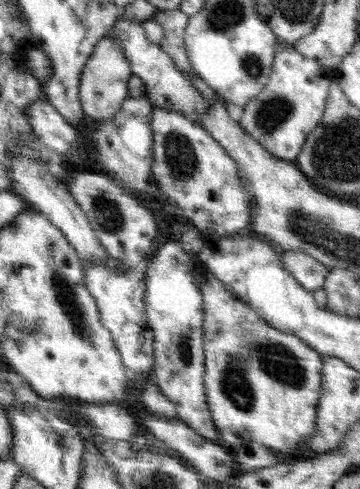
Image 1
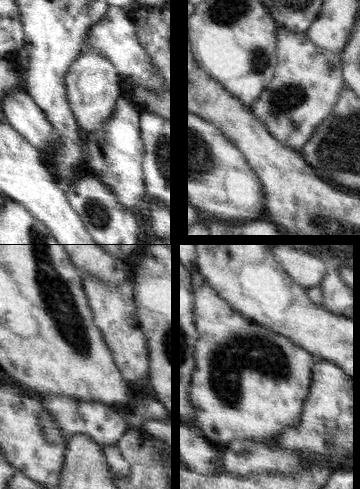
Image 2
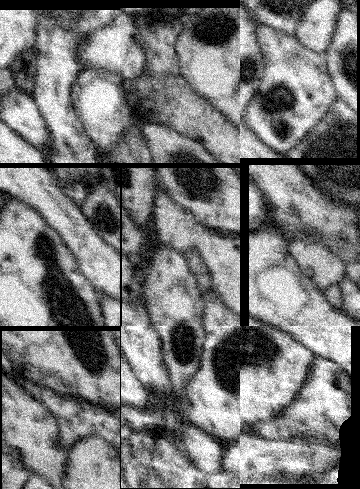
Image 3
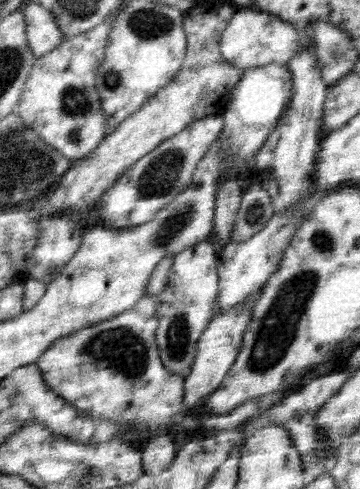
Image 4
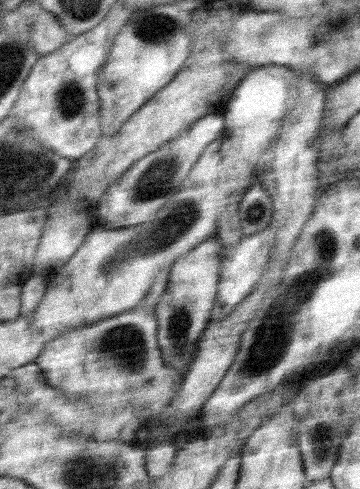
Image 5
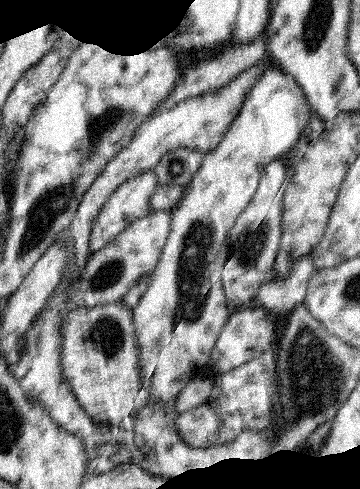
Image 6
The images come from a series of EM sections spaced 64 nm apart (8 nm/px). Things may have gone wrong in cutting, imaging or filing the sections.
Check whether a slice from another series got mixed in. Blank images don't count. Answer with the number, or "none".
none

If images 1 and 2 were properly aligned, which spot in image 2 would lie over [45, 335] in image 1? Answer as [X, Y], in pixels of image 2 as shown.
[35, 334]

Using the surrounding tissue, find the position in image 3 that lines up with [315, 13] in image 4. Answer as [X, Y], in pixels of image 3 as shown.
[44, 22]

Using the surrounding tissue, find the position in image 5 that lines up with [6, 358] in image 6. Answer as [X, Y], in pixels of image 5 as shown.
[143, 441]

